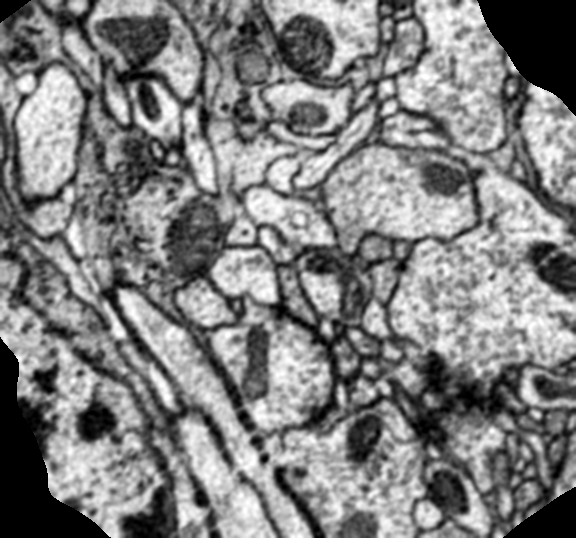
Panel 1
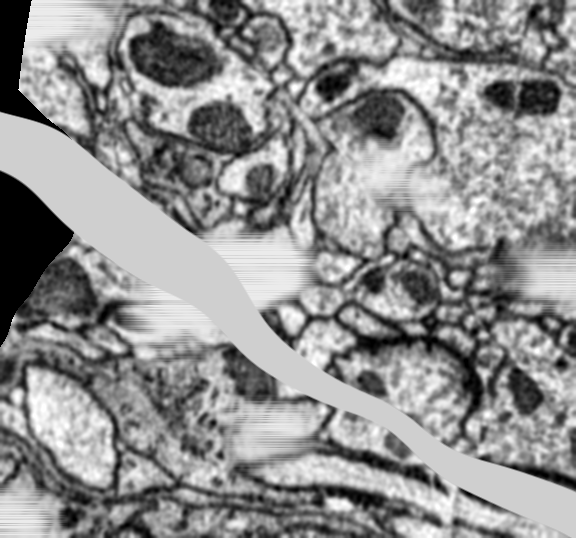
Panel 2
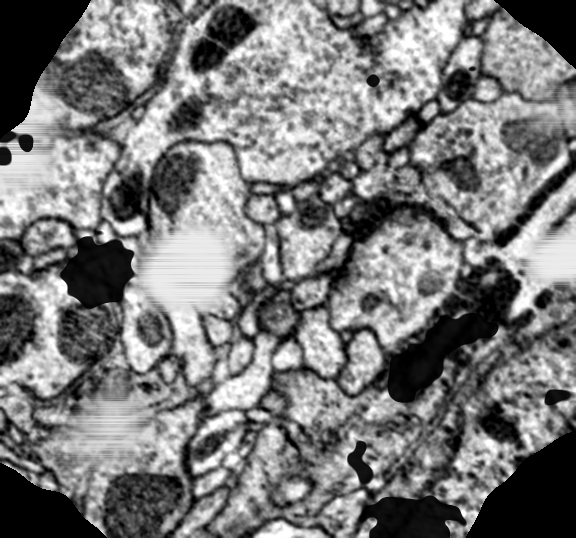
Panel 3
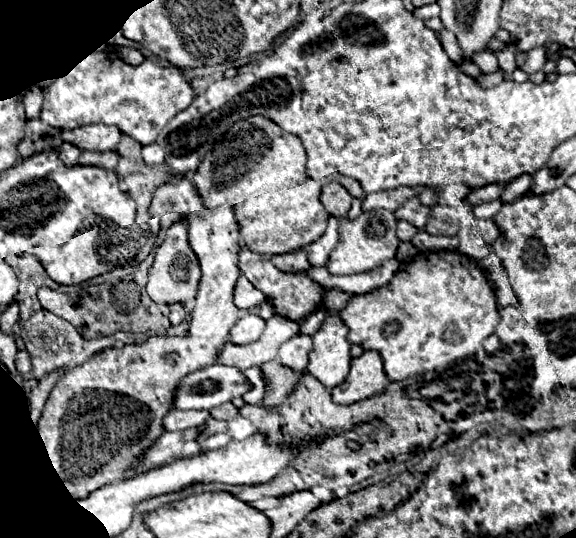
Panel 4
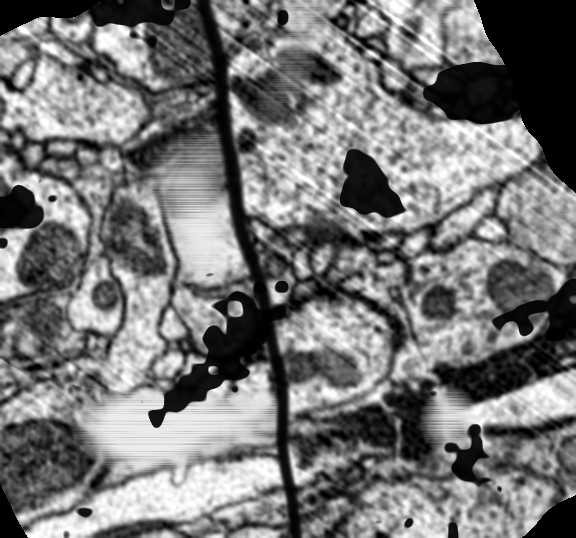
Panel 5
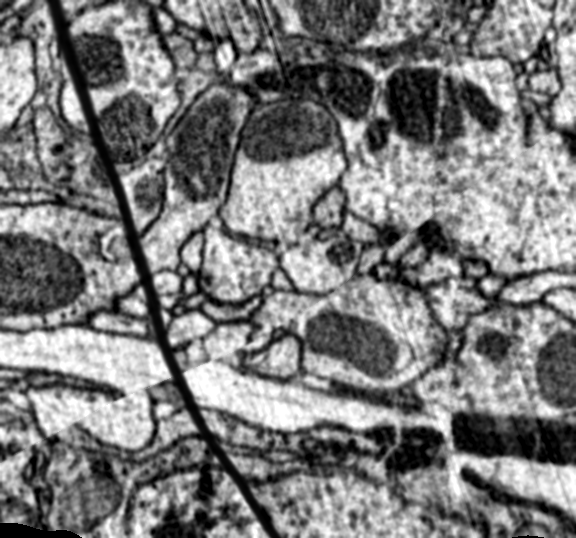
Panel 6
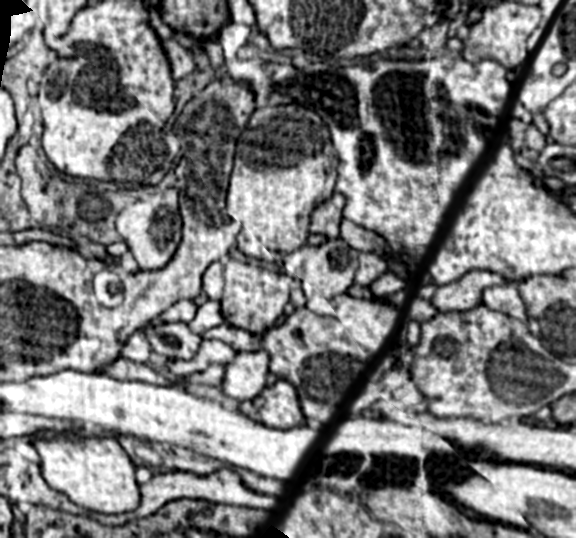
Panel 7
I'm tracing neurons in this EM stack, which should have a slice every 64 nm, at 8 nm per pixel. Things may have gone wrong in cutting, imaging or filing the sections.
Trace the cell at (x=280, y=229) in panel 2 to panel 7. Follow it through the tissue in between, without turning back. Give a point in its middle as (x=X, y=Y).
(x=213, y=282)

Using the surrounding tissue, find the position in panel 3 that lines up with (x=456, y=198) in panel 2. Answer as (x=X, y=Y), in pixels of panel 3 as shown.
(x=283, y=142)

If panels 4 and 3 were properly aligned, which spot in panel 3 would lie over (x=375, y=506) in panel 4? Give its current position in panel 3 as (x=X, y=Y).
(x=426, y=473)

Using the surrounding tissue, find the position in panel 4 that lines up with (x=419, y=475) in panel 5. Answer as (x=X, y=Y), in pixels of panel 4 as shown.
(x=521, y=431)

